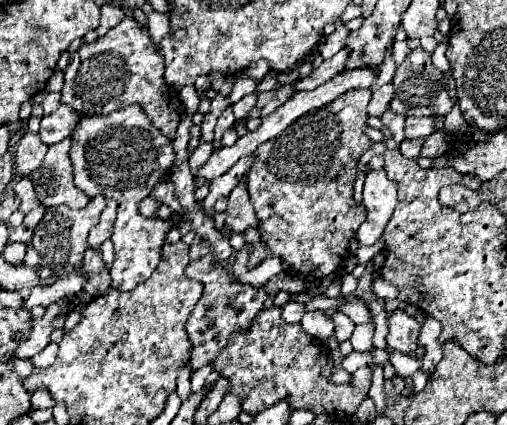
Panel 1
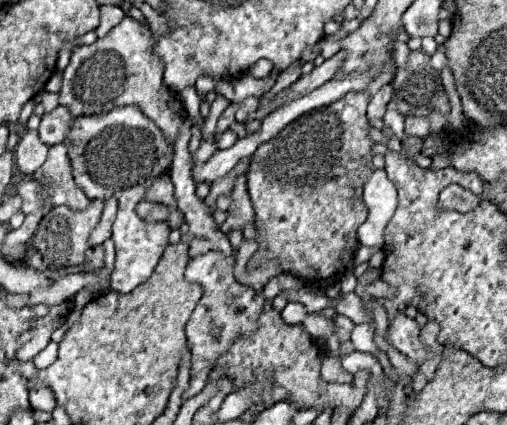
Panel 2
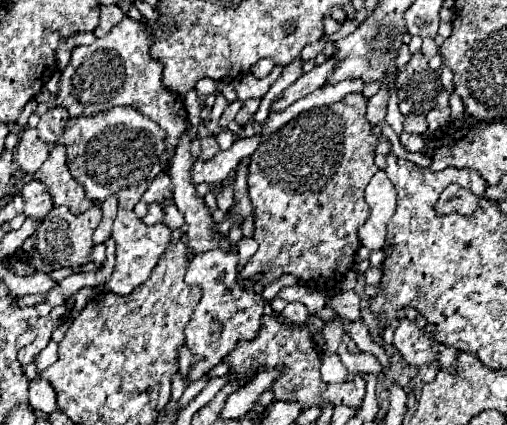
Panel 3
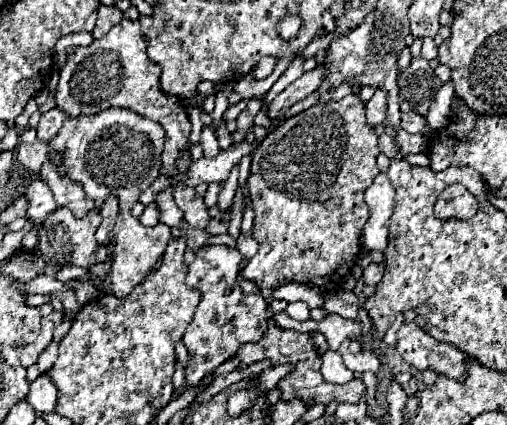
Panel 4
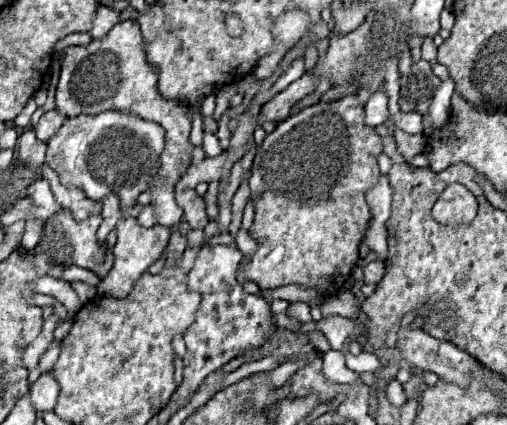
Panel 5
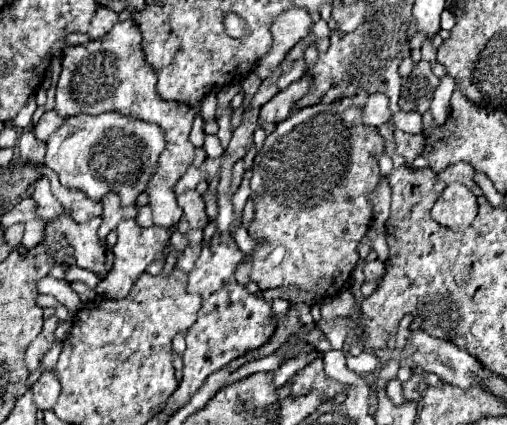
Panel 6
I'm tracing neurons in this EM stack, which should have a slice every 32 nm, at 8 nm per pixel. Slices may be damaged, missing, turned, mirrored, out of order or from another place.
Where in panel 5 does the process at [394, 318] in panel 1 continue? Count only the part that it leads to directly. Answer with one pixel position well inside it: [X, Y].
[421, 350]

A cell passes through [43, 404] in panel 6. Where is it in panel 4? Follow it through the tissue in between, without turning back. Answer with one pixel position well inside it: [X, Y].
[43, 395]

